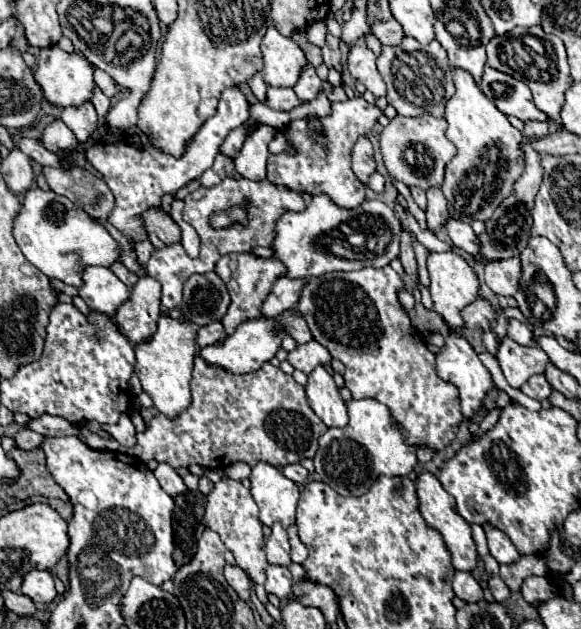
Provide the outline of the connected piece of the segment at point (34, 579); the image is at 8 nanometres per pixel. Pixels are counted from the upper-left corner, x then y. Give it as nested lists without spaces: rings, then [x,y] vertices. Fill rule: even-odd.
[[[32,569],[24,575],[22,581],[22,593],[28,595],[34,603],[50,603],[58,595],[54,589],[54,577],[50,571]]]

